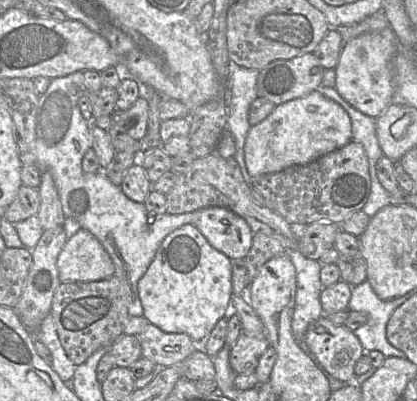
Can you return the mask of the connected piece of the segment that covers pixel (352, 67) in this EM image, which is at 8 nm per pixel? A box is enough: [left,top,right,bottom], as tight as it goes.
[335,26,399,118]

